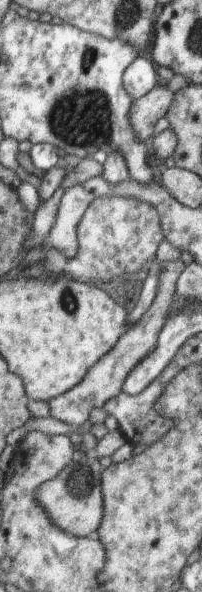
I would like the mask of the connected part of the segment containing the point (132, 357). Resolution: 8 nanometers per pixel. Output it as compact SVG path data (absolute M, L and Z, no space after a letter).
M182 260L161 262L160 267L160 289L152 307L141 317L139 322L135 323L126 332L126 335L115 345L115 348L108 356L103 357L98 364L89 369L89 374L83 379L82 383L77 384L70 392L48 402L50 417L74 427L81 426L90 419L90 415L95 408L103 410L108 400L122 392L122 385L129 376L130 371L137 366L137 363L144 356L147 356L149 352L154 350L159 333L169 319L169 313L173 305L173 296L176 292L177 279L186 269Z

